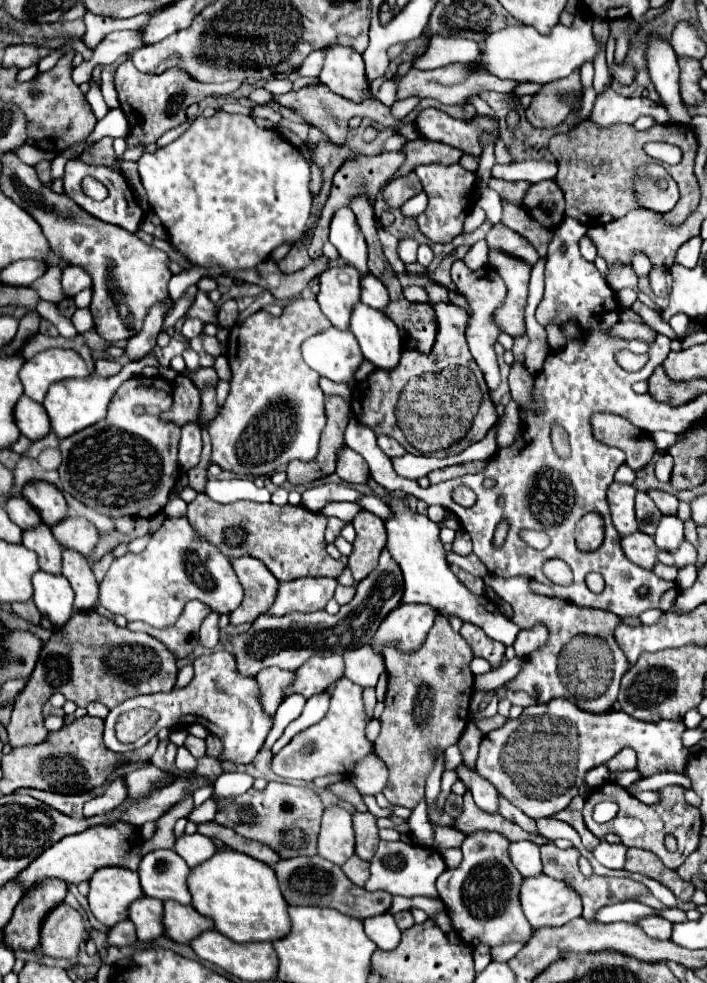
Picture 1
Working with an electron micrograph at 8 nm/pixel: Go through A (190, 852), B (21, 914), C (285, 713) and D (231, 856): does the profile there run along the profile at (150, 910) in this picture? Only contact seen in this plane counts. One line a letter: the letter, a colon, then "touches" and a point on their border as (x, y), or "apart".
A: apart
B: apart
C: apart
D: apart

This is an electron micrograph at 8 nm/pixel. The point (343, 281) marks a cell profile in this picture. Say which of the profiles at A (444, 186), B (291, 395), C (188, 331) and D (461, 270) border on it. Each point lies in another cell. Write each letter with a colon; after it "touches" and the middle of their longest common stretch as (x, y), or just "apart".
A: apart
B: touches (322, 312)
C: apart
D: apart

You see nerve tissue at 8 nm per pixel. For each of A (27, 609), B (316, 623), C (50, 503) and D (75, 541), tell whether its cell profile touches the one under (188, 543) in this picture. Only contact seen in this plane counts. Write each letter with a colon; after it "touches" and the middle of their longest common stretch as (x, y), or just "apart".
A: apart
B: apart
C: apart
D: apart

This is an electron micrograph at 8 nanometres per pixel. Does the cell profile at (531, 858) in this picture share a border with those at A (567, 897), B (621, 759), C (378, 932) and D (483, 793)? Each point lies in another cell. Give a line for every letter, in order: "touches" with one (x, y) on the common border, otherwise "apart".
A: touches (534, 876)
B: apart
C: apart
D: apart

